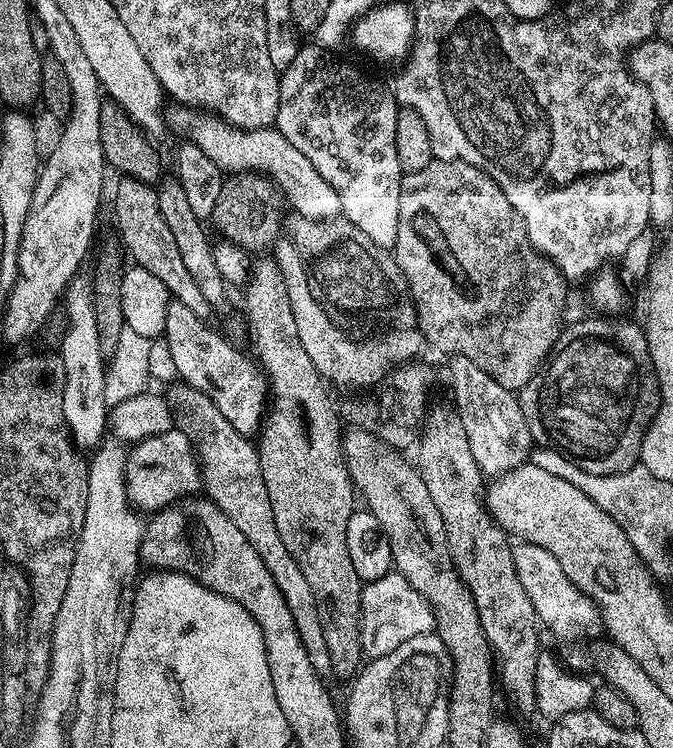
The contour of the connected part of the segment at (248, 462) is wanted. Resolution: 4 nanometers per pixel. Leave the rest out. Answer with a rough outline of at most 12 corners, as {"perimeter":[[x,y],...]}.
{"perimeter":[[166,392],[207,495],[274,578],[314,670],[322,618],[270,506],[257,445],[206,394]]}

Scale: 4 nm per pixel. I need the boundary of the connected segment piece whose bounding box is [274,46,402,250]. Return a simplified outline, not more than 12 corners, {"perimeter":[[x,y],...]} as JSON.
{"perimeter":[[319,46],[280,73],[274,126],[395,249],[395,95]]}

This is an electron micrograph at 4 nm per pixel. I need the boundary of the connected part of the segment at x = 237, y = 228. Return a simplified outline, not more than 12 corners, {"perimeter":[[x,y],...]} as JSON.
{"perimeter":[[271,176],[225,179],[210,220],[223,239],[264,250],[285,201]]}

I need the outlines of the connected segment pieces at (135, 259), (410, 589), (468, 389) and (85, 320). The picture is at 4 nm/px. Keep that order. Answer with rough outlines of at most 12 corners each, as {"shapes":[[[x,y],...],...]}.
{"shapes":[[[117,179],[116,228],[131,263],[213,319],[158,210],[158,191]],[[393,570],[364,584],[368,660],[433,631],[431,602]],[[474,362],[451,364],[454,408],[481,473],[529,463],[519,399]],[[92,281],[64,291],[68,329],[62,410],[77,449],[105,439],[106,357],[99,349]]]}

